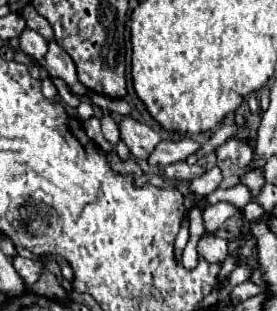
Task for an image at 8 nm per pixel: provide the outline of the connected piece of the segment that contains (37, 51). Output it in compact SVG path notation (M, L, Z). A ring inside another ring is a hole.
M26 29L20 35L20 51L24 51L26 55L30 55L32 59L36 59L40 63L40 61L44 61L44 55L48 51L48 43L40 33Z

